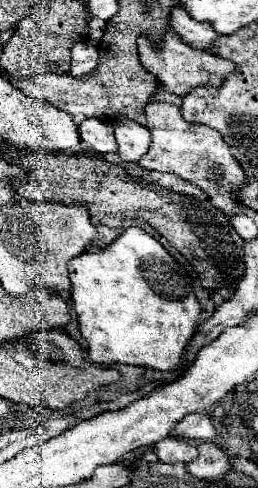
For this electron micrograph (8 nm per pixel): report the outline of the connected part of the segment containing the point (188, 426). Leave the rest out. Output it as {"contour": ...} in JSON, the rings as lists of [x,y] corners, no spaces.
{"contour":[[[189,414],[175,426],[173,436],[185,438],[185,440],[191,440],[191,438],[211,440],[215,436],[215,428],[211,428],[211,420],[205,414]]]}

